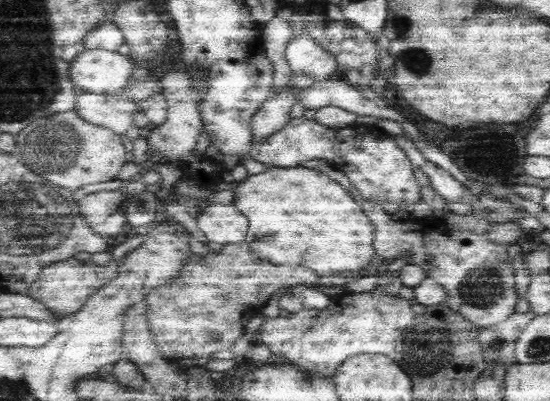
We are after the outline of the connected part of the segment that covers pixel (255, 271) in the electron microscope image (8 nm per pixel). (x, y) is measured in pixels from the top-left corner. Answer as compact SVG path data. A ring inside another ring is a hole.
M244 241L222 245L218 253L208 251L206 255L196 255L192 251L182 260L182 271L174 279L151 289L145 297L146 316L154 342L163 358L181 360L183 358L209 358L217 351L232 350L235 342L245 333L245 325L252 317L261 314L268 299L286 285L313 287L318 281L318 273L306 267L272 265L259 257ZM218 335L217 339L212 338Z

